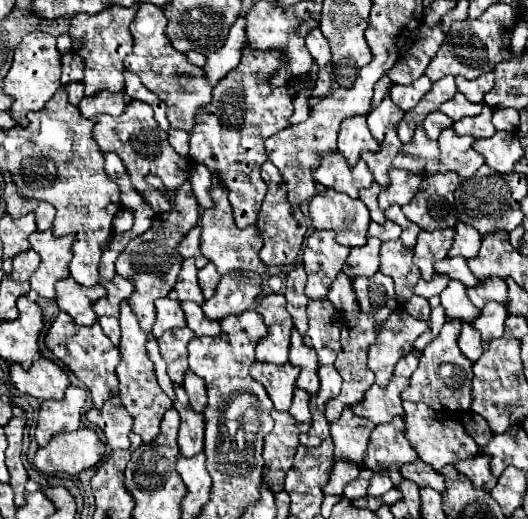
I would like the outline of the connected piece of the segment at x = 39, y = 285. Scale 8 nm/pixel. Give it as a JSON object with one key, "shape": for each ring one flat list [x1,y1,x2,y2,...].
{"shape":[[35,231,29,235,31,249,41,257,37,271,29,277,31,289,35,289,39,297,55,299,55,283,69,277,67,263,71,261,71,241,71,235,57,239,51,231]]}

